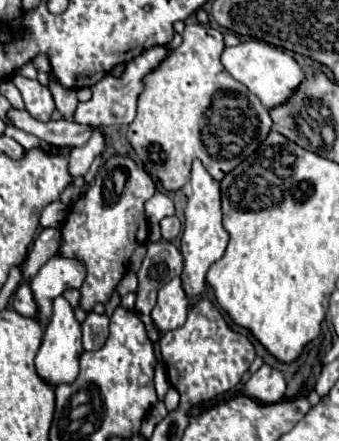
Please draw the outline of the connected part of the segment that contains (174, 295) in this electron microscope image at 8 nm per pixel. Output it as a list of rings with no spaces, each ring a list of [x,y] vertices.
[[[172,278],[160,292],[158,302],[152,310],[152,320],[162,334],[180,328],[186,322],[188,298],[184,294],[180,278]]]

